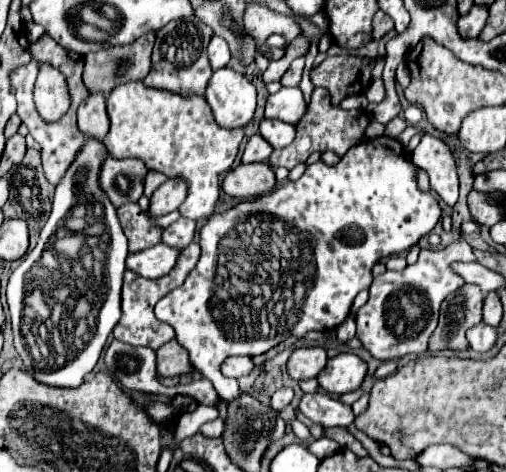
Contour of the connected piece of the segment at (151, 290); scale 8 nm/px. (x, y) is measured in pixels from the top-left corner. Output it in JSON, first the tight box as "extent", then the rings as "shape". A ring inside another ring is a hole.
{"extent":[113,243,201,349],"shape":[[[191,243],[187,245],[181,253],[179,253],[179,259],[177,259],[177,265],[163,277],[159,279],[145,279],[145,277],[139,277],[137,273],[133,271],[125,271],[125,283],[123,283],[123,291],[121,291],[121,309],[123,309],[123,315],[119,319],[119,323],[115,325],[113,329],[113,335],[117,341],[123,341],[123,343],[131,343],[131,345],[141,345],[141,347],[151,347],[151,349],[159,349],[161,345],[165,345],[167,341],[171,341],[175,337],[175,331],[167,325],[167,323],[161,323],[155,313],[153,313],[153,307],[155,303],[165,297],[165,293],[169,293],[171,289],[179,287],[185,277],[191,273],[191,269],[197,265],[201,257],[201,247],[197,243]]]}

